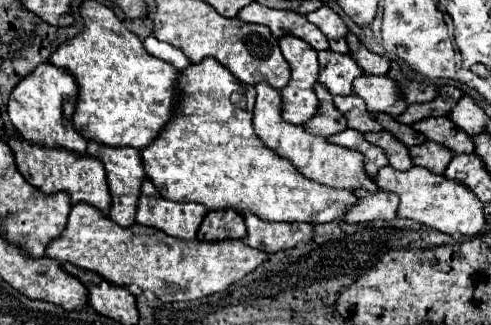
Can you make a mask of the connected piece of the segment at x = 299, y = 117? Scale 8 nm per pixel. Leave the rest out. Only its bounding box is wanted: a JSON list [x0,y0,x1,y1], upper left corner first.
[280,34,320,124]

